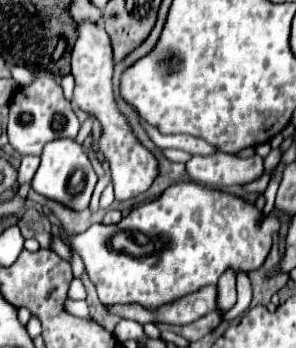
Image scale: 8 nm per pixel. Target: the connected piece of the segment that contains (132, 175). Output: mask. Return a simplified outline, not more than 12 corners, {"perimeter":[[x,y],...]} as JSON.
{"perimeter":[[76,22],[72,102],[102,124],[116,200],[158,174],[112,94],[112,44]]}

